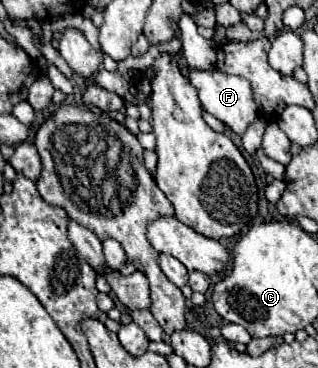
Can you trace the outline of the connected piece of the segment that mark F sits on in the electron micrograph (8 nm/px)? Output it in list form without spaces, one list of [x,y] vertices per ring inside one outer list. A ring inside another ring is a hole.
[[[209,69],[209,71],[189,71],[189,81],[197,89],[203,109],[209,111],[219,121],[223,121],[233,133],[243,135],[247,127],[257,121],[257,105],[251,95],[251,85],[243,77],[225,75],[217,69]]]

